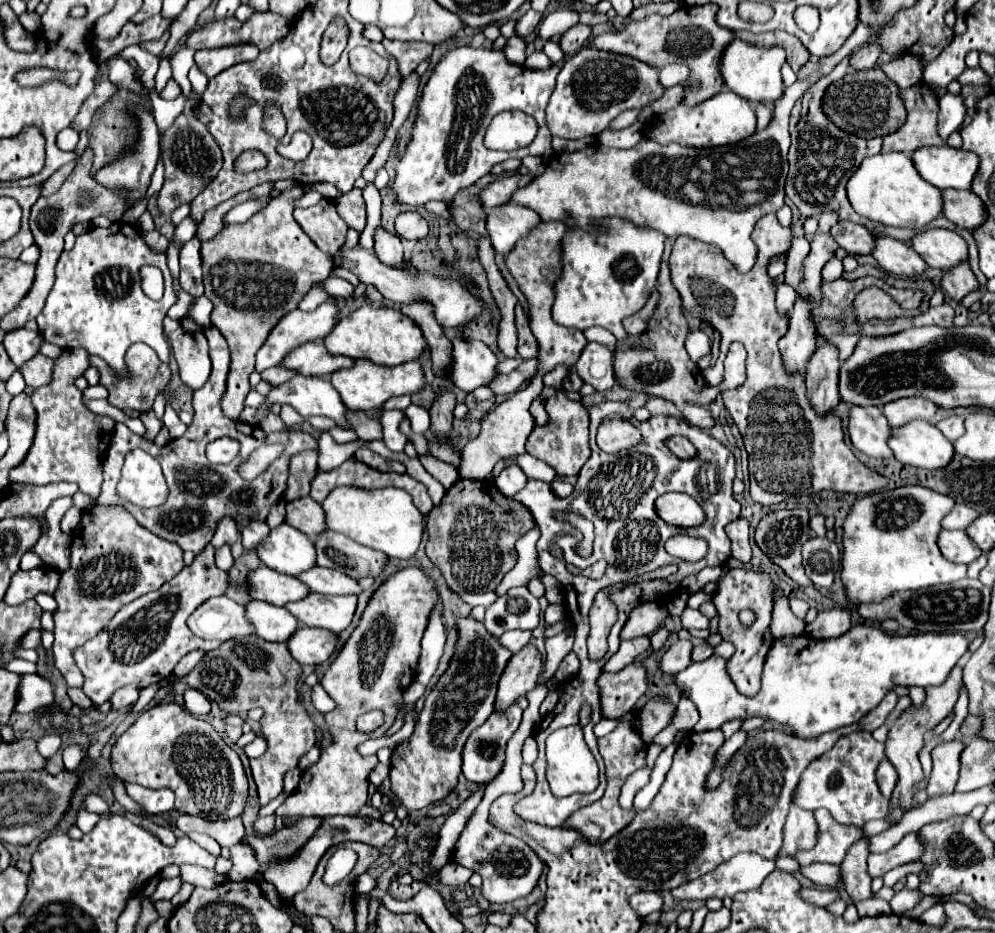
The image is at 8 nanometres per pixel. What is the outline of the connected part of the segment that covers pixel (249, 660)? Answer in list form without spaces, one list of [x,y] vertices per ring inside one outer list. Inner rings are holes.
[[[257,634],[223,642],[219,648],[207,652],[203,660],[183,678],[183,682],[191,688],[201,686],[201,692],[215,700],[223,710],[237,712],[255,706],[265,710],[261,718],[261,732],[267,740],[267,749],[262,756],[249,760],[261,806],[269,804],[283,792],[285,774],[295,770],[299,766],[299,758],[315,746],[313,722],[297,704],[299,678],[299,662],[293,660],[287,646],[279,642],[265,642]]]

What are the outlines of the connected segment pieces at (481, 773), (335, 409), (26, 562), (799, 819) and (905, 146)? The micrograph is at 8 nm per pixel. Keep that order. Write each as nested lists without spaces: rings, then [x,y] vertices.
[[[513,704],[513,708],[507,708],[505,712],[493,712],[485,724],[481,724],[479,728],[475,728],[475,732],[471,732],[463,748],[463,774],[467,780],[475,784],[483,784],[499,774],[505,760],[505,744],[517,730],[521,722],[521,714],[523,710],[517,704]]]
[[[297,374],[287,384],[273,388],[266,396],[265,402],[258,408],[256,419],[260,423],[269,413],[271,405],[276,402],[291,404],[303,418],[309,416],[329,416],[341,428],[349,428],[345,422],[345,404],[331,386],[327,378],[307,378]]]
[[[25,552],[25,554],[21,556],[19,565],[21,570],[32,570],[37,568],[37,566],[43,566],[43,562],[41,562],[41,558],[39,558],[37,554],[33,554],[33,552]]]
[[[795,804],[789,808],[789,816],[783,830],[783,846],[777,852],[779,856],[795,858],[797,852],[809,850],[817,844],[817,822],[809,810],[801,810]]]
[[[919,82],[911,88],[901,88],[899,96],[907,110],[905,124],[883,138],[883,152],[911,154],[921,146],[941,146],[945,140],[937,134],[939,96],[933,86]]]

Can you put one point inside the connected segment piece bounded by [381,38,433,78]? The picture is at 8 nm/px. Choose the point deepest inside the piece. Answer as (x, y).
(408, 54)

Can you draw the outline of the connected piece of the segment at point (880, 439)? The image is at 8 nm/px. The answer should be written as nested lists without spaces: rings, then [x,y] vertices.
[[[851,406],[849,426],[847,426],[851,444],[871,458],[891,458],[887,446],[889,424],[879,406]]]

